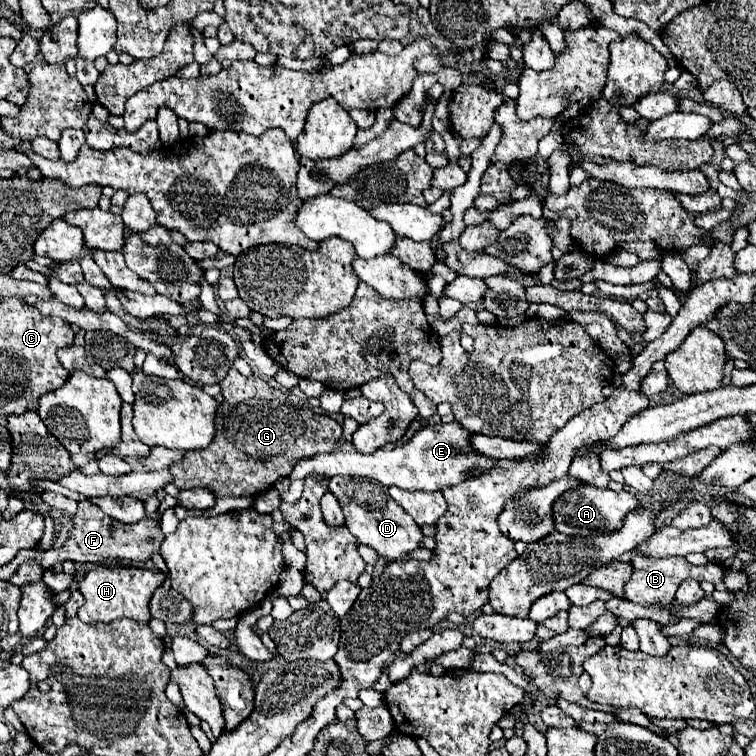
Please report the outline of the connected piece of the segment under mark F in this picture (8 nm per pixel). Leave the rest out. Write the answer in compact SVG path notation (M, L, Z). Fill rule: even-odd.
M80 501L78 503L78 511L74 515L74 529L70 533L70 539L66 541L64 547L60 549L50 549L50 551L42 551L38 561L44 569L50 569L56 563L64 563L66 559L76 561L76 563L98 563L98 565L106 565L108 561L122 561L128 559L132 563L144 563L148 559L152 559L154 553L160 551L160 543L164 541L164 533L160 529L160 521L154 519L142 519L138 523L120 523L116 519L108 519L108 515L104 515L104 511L100 511L100 507L96 507L90 501Z

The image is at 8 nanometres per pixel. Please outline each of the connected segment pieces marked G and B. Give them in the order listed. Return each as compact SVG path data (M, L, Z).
M230 369L220 383L224 403L216 409L216 435L210 447L200 451L186 451L178 463L172 463L172 483L178 489L206 487L216 497L248 495L274 487L278 479L288 477L296 459L318 453L332 453L342 427L330 415L318 415L312 409L294 407L282 399L282 391L270 387L258 375L244 377Z
M638 555L634 561L632 561L632 577L628 579L626 587L624 587L624 593L626 593L626 599L632 601L632 603L638 603L638 605L644 605L644 607L650 607L650 605L656 605L656 603L662 603L662 605L668 605L674 601L674 593L678 589L678 585L686 579L696 579L696 581L710 581L710 583L722 583L722 577L724 577L724 567L720 563L706 563L702 567L696 567L696 565L690 565L686 561L686 557L666 557L666 559L652 559L652 557L642 557Z

